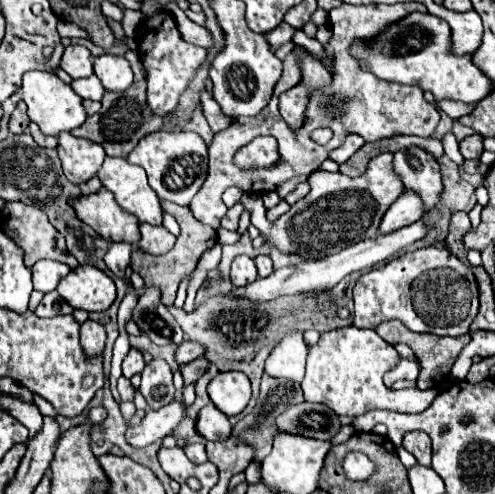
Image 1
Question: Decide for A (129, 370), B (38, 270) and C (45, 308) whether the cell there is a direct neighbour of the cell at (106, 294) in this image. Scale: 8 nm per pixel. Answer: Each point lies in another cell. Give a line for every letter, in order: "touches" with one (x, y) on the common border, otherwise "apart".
A: apart
B: touches (62, 278)
C: touches (64, 299)

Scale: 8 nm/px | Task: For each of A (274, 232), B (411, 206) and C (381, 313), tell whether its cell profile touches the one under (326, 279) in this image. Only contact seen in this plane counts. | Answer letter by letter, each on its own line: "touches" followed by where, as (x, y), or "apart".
A: touches (341, 249)
B: touches (401, 227)
C: touches (395, 256)

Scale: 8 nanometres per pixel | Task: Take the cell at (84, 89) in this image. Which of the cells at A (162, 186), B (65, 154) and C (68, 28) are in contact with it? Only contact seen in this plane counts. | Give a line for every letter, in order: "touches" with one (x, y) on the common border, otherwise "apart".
A: apart
B: apart
C: apart

